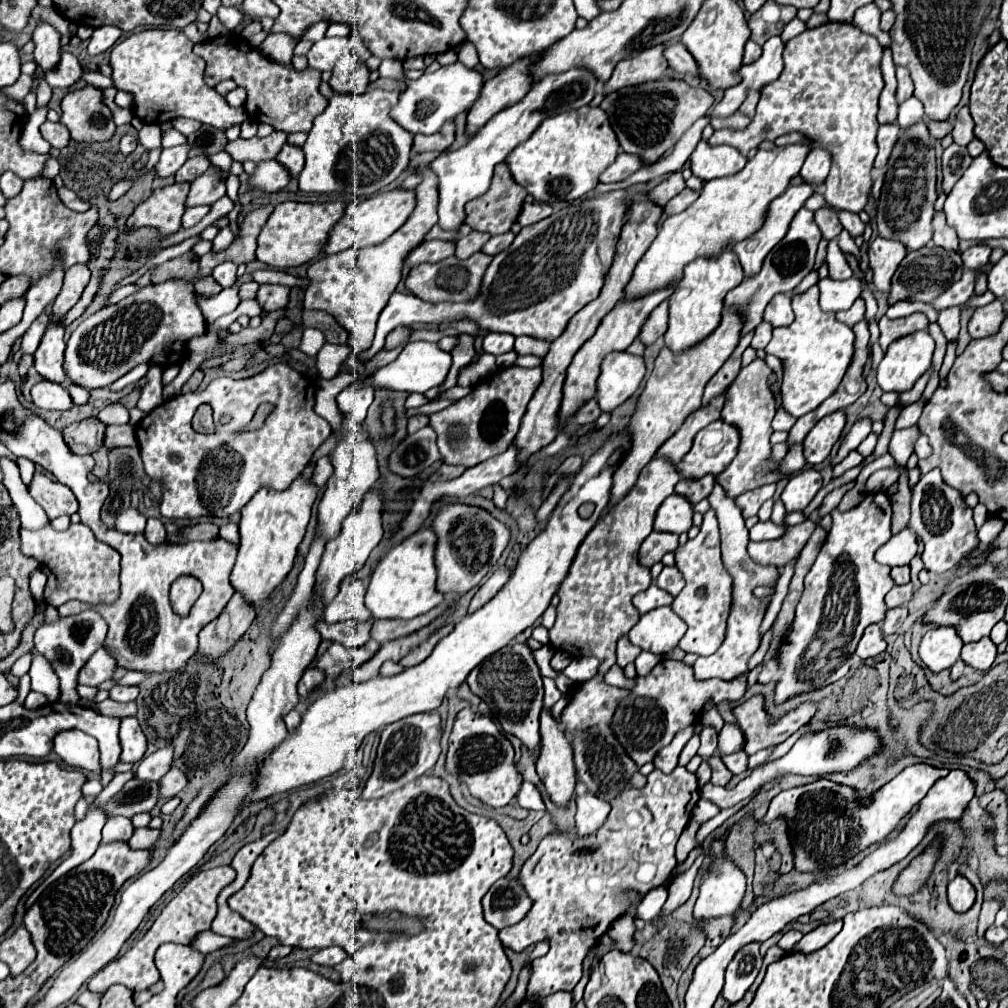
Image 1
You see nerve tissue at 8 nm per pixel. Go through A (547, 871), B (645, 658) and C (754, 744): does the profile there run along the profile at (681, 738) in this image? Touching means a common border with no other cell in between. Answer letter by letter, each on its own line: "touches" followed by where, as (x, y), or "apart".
A: touches (663, 771)
B: apart
C: apart

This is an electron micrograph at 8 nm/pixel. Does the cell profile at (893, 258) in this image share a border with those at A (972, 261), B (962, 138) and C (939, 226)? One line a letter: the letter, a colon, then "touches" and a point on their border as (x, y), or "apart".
A: apart
B: apart
C: apart

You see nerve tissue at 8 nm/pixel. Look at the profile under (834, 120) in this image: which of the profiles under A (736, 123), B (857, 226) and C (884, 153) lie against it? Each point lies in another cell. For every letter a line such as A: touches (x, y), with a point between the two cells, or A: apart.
A: touches (734, 130)
B: touches (848, 210)
C: touches (877, 147)

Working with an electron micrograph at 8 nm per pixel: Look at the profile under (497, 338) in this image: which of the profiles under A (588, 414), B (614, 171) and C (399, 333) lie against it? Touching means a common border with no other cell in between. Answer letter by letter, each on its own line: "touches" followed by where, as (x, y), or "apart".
A: apart
B: apart
C: apart

